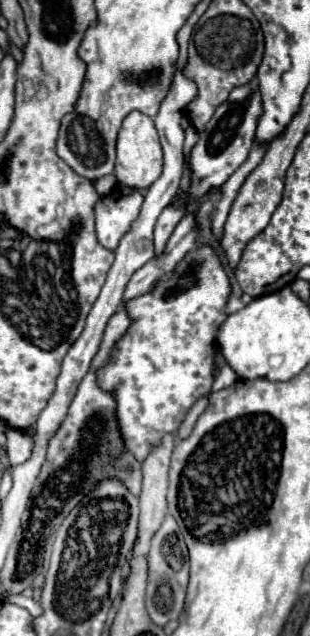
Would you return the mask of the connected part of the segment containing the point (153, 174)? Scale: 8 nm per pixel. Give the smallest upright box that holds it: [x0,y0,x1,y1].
[115,111,163,189]

